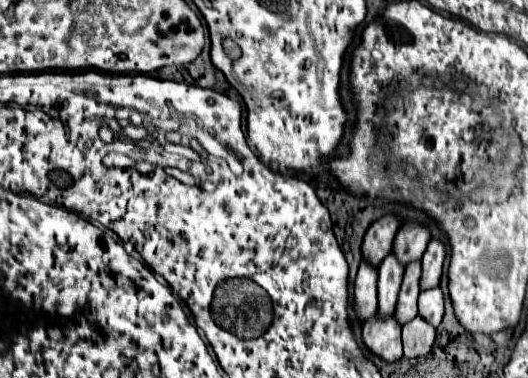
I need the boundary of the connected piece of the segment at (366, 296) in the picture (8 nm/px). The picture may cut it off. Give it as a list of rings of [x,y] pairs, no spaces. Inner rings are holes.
[[[370,261],[360,263],[358,277],[354,281],[354,301],[356,301],[356,313],[362,321],[374,317],[378,309],[378,267],[372,267]]]

